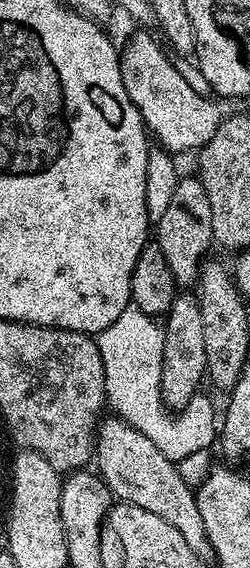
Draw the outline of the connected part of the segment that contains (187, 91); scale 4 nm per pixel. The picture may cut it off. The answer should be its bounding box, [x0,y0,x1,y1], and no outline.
[119,27,230,155]

